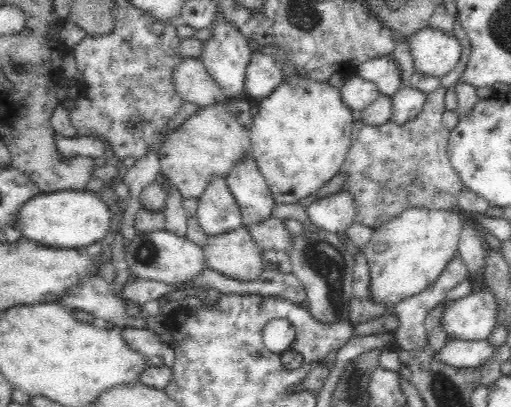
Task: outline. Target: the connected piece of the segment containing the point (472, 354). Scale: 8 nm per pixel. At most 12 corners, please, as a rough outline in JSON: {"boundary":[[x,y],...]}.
{"boundary":[[450,339],[435,356],[455,368],[483,369],[495,347],[488,339]]}

